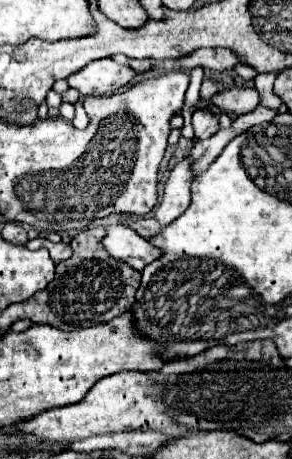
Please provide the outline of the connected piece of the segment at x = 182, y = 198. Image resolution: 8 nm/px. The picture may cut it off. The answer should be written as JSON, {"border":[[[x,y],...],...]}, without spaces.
{"border":[[[185,158],[179,164],[175,164],[175,168],[169,172],[169,178],[165,182],[163,188],[163,198],[161,202],[155,206],[155,220],[161,226],[167,226],[175,220],[175,216],[179,216],[183,210],[187,210],[189,202],[191,202],[191,192],[189,192],[189,184],[191,184],[191,162]]]}

